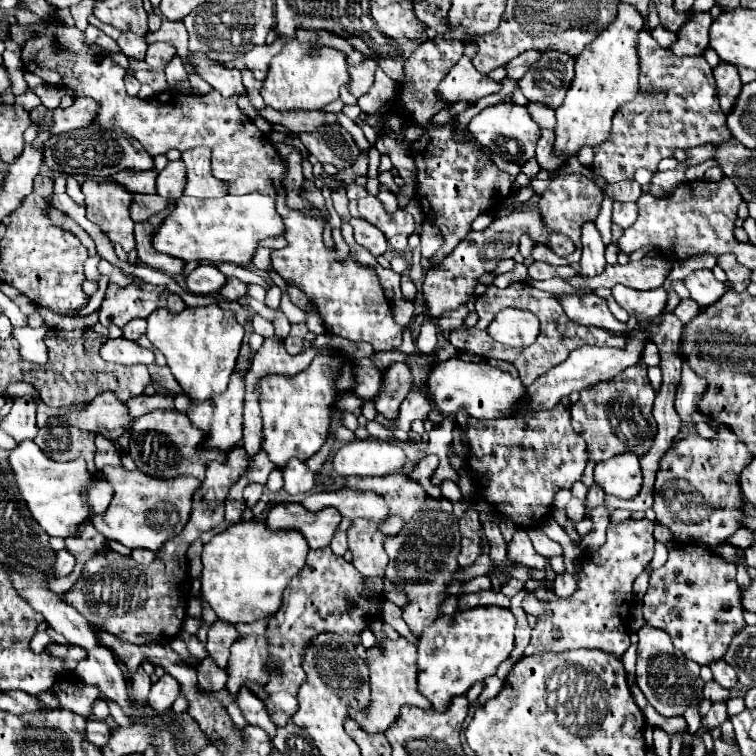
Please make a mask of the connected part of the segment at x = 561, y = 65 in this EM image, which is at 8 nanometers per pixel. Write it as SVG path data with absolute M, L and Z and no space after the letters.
M542 51L540 63L530 67L518 81L528 101L540 101L552 109L560 107L574 79L574 57L560 51Z

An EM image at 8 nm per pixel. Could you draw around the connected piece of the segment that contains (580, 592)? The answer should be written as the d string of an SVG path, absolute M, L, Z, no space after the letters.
M628 519L620 525L608 527L608 539L596 553L584 553L580 583L574 595L568 599L554 597L544 589L536 589L536 595L552 605L552 619L538 621L532 629L532 639L524 655L540 655L546 651L568 651L568 649L604 649L618 657L630 647L626 617L632 605L632 583L646 569L654 557L654 523L650 519Z

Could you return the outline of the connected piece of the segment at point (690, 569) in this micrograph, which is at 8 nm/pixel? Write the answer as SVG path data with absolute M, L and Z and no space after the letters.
M678 545L670 549L668 561L650 575L650 587L642 599L644 619L666 631L674 647L698 665L722 659L732 637L746 625L734 577L734 563L722 555L696 545Z

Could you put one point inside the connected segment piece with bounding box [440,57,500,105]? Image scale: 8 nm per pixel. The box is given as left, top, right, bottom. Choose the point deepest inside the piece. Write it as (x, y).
(464, 83)

